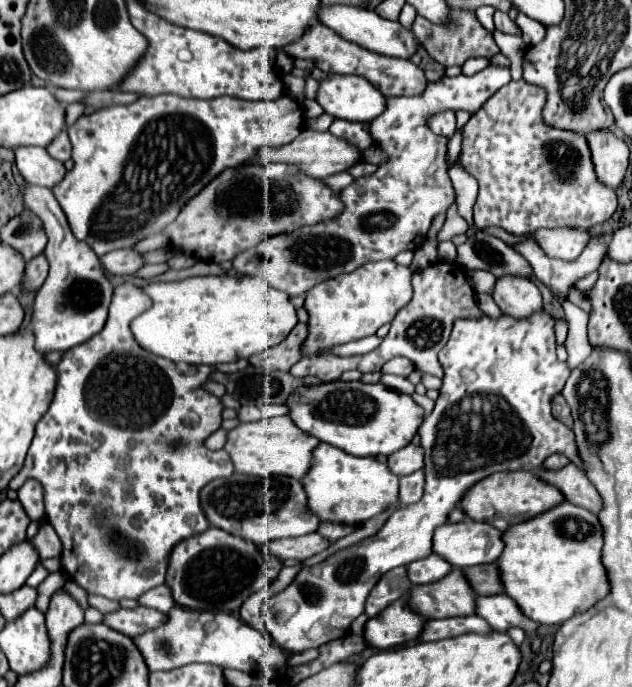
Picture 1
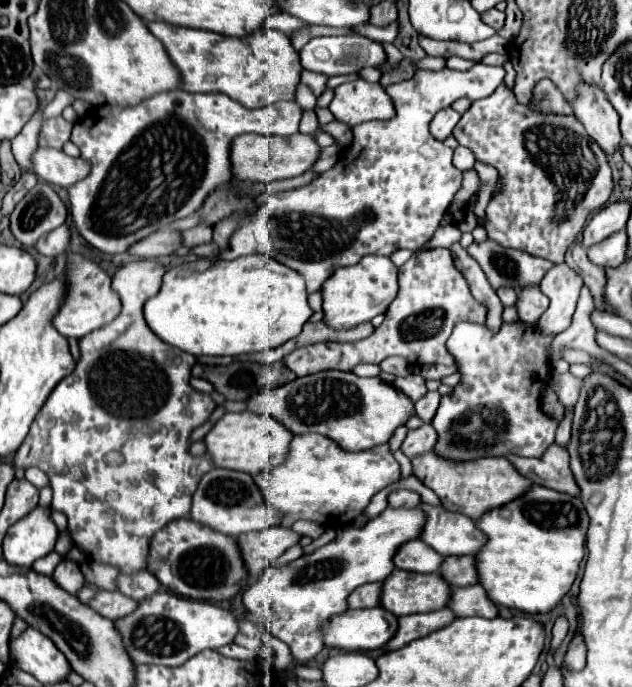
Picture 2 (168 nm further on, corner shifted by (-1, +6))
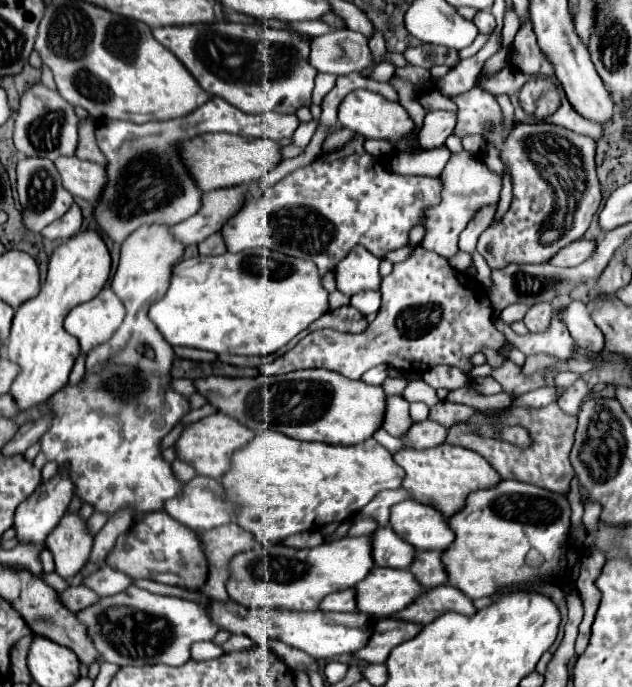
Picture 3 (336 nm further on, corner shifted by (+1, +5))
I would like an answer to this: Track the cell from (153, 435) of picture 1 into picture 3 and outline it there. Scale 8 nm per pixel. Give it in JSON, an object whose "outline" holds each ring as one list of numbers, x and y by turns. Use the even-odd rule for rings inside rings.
{"outline":[[140,227,140,231,134,231,134,235,122,243,122,255,112,277,112,289,126,307,126,319,106,343,90,351,86,357,84,379,76,385,66,383,54,393,54,397,48,399,48,411,54,413,54,417,48,431,38,441,40,453,44,453,48,461,58,463,58,471,68,473,74,483,76,497,92,505,94,511,104,513,108,519,126,507,130,507,134,519,138,519,144,513,162,511,164,501,182,495,184,483,176,479,172,465,162,457,162,439,182,421,186,413,192,411,192,407,188,397,172,389,170,373,176,359,174,349,166,343,166,339,162,339,160,331,148,319,148,307,166,293,172,267,182,257,182,251,182,243,174,243,174,239,170,239,170,227],[122,407,136,407,136,413,122,419]]}

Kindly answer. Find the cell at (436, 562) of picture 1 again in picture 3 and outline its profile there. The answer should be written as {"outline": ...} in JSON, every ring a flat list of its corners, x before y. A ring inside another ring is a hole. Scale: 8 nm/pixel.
{"outline":[[382,527,374,531,374,561,378,567,408,569,416,559,416,549,402,541,392,527]]}

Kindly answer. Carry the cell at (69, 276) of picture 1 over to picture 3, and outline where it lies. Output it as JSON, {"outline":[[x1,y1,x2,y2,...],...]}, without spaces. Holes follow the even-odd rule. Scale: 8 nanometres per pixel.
{"outline":[[106,285,94,299,74,307,66,319,64,329,80,341,82,351,110,339,110,335,120,327,126,309,114,291]]}

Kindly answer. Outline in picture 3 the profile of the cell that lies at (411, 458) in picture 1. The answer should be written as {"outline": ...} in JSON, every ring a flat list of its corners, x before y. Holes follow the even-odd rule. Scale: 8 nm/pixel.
{"outline":[[426,419,426,421,414,423,410,427,410,431,406,433,406,439,404,439,404,447,416,447,416,449,436,447,446,441,446,435,448,435,446,427,442,427,436,421]]}

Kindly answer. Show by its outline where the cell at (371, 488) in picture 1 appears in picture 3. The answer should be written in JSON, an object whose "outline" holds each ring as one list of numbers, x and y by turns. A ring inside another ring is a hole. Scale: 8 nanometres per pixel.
{"outline":[[266,431,260,433,258,439,252,439,242,451,234,453,234,467,222,477,222,485,226,487,226,495,230,495,230,499,242,507,242,511,238,511,236,523,254,533,262,545,268,545,280,543,288,535,310,531,312,527,348,521,380,491,398,489,402,479,402,467,394,463,392,453,376,439,366,439,366,443,358,443,354,447,330,447,326,443,298,441,274,431]]}

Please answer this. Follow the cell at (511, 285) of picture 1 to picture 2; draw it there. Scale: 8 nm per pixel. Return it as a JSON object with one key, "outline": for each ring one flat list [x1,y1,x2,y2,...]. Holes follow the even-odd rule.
{"outline":[[526,286,522,290,518,290,518,316,522,322,538,322,540,316,546,312,548,308,548,298,540,292,538,286]]}

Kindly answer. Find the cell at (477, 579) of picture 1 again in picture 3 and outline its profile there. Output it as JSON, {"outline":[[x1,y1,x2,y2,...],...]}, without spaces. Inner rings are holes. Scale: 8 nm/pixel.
{"outline":[[418,551,410,571,416,575,424,589,434,589,448,583,448,573,442,565,442,551]]}

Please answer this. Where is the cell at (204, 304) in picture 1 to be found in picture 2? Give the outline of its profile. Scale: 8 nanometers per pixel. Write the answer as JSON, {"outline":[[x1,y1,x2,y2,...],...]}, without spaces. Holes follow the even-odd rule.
{"outline":[[248,254,236,260,200,258,194,262,184,262,164,274,160,292,144,306,144,316,152,332,170,346,194,356,238,356,272,350,298,336,304,322,312,314,314,312,308,304,308,292,302,274,296,274,296,270,276,262,274,258,268,258,266,254]]}

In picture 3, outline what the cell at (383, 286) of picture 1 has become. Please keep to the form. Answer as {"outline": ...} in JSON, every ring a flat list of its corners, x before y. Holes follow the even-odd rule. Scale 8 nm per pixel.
{"outline":[[356,247,336,267,336,289,348,297,362,291,380,291,382,277,378,273,378,257,364,247]]}

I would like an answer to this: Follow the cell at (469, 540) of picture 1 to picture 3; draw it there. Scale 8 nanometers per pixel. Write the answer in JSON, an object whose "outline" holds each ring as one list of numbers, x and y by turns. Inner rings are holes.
{"outline":[[412,499,394,507,390,527,416,549,444,551,454,543,454,531,448,519,436,507]]}

